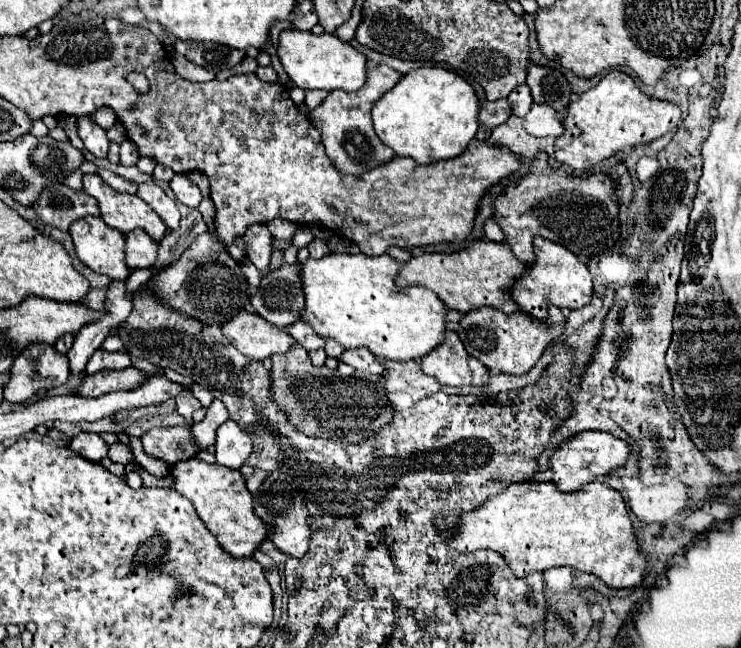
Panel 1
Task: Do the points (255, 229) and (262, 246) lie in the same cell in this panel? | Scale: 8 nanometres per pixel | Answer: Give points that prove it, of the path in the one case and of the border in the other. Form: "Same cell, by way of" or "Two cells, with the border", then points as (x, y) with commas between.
Same cell, by way of (263, 233)

